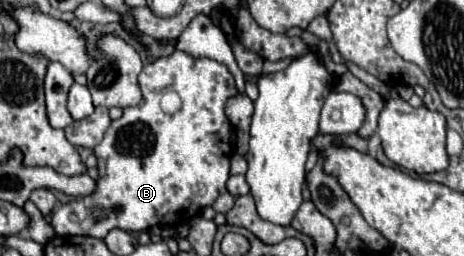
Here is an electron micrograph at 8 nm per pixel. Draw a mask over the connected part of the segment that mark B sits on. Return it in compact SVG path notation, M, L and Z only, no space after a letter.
M182 51L144 65L140 73L142 105L126 107L124 115L110 123L104 139L94 147L98 157L96 191L64 203L50 217L56 235L90 235L104 239L112 229L128 233L150 227L178 227L210 207L226 191L230 157L234 155L234 133L226 115L226 103L236 95L236 83L224 63L194 59Z

